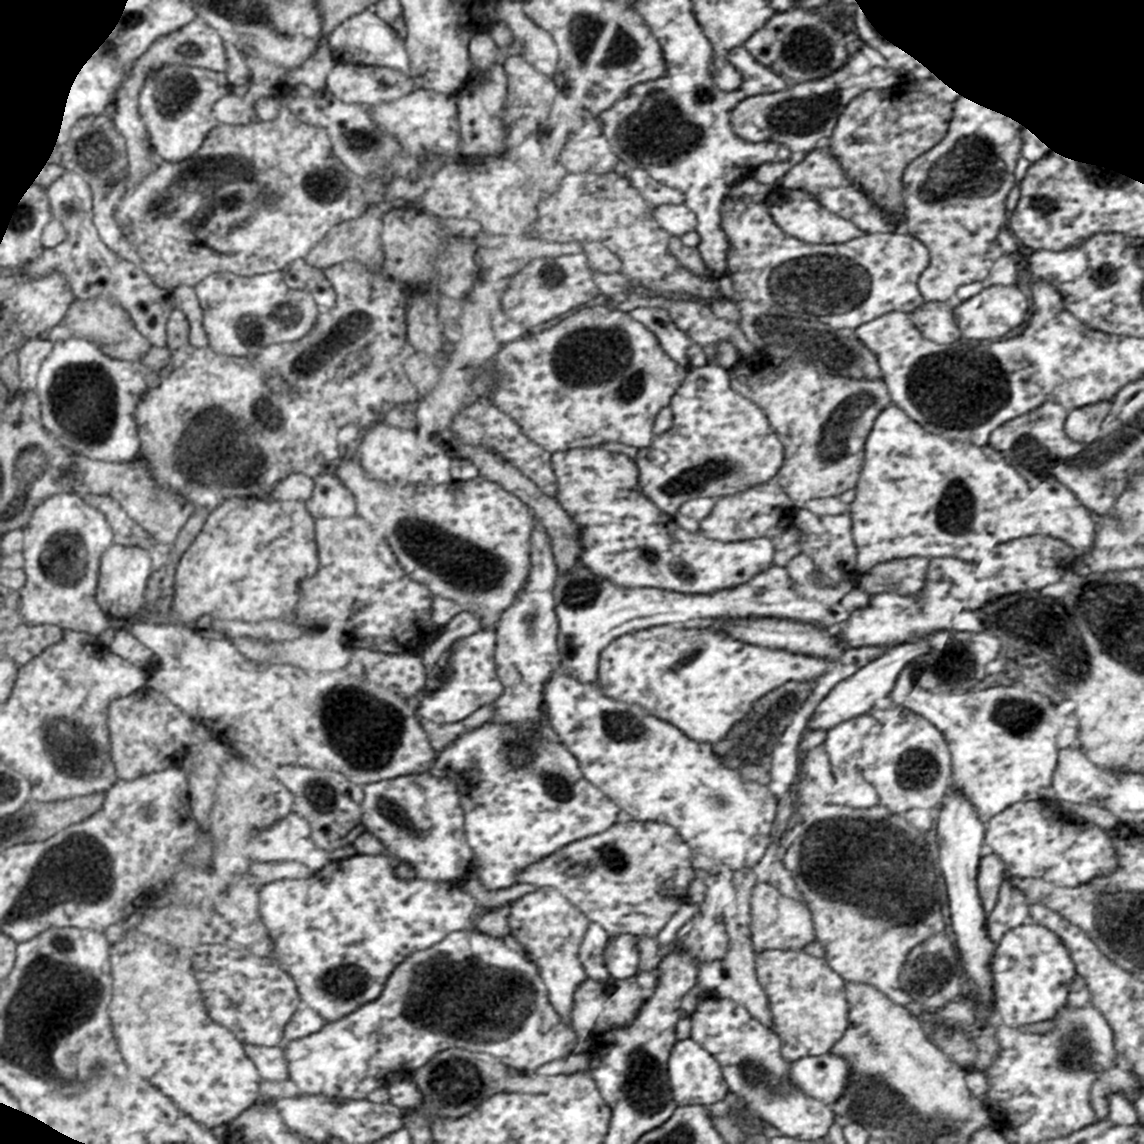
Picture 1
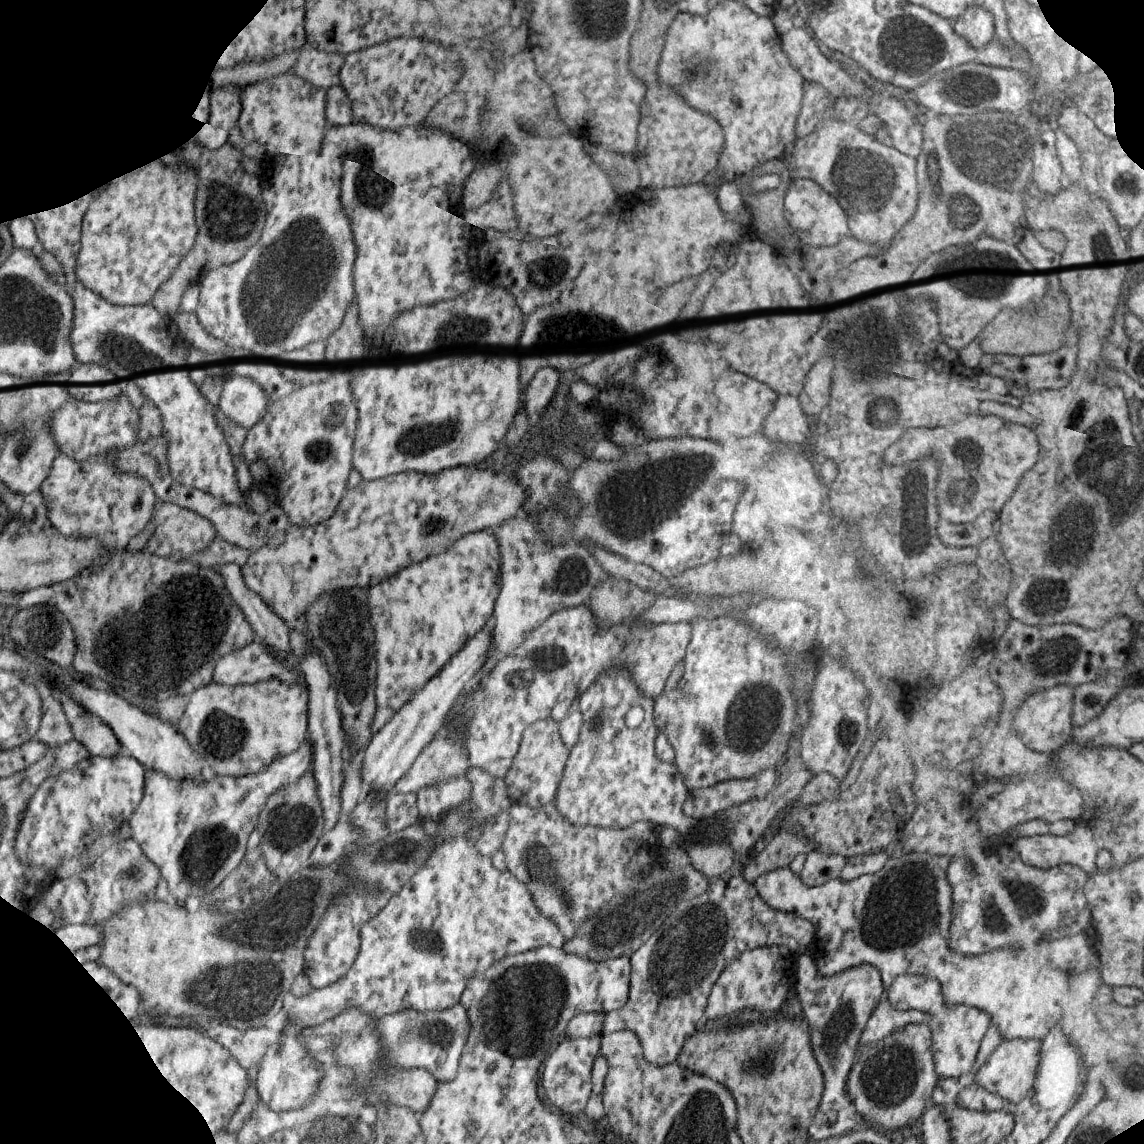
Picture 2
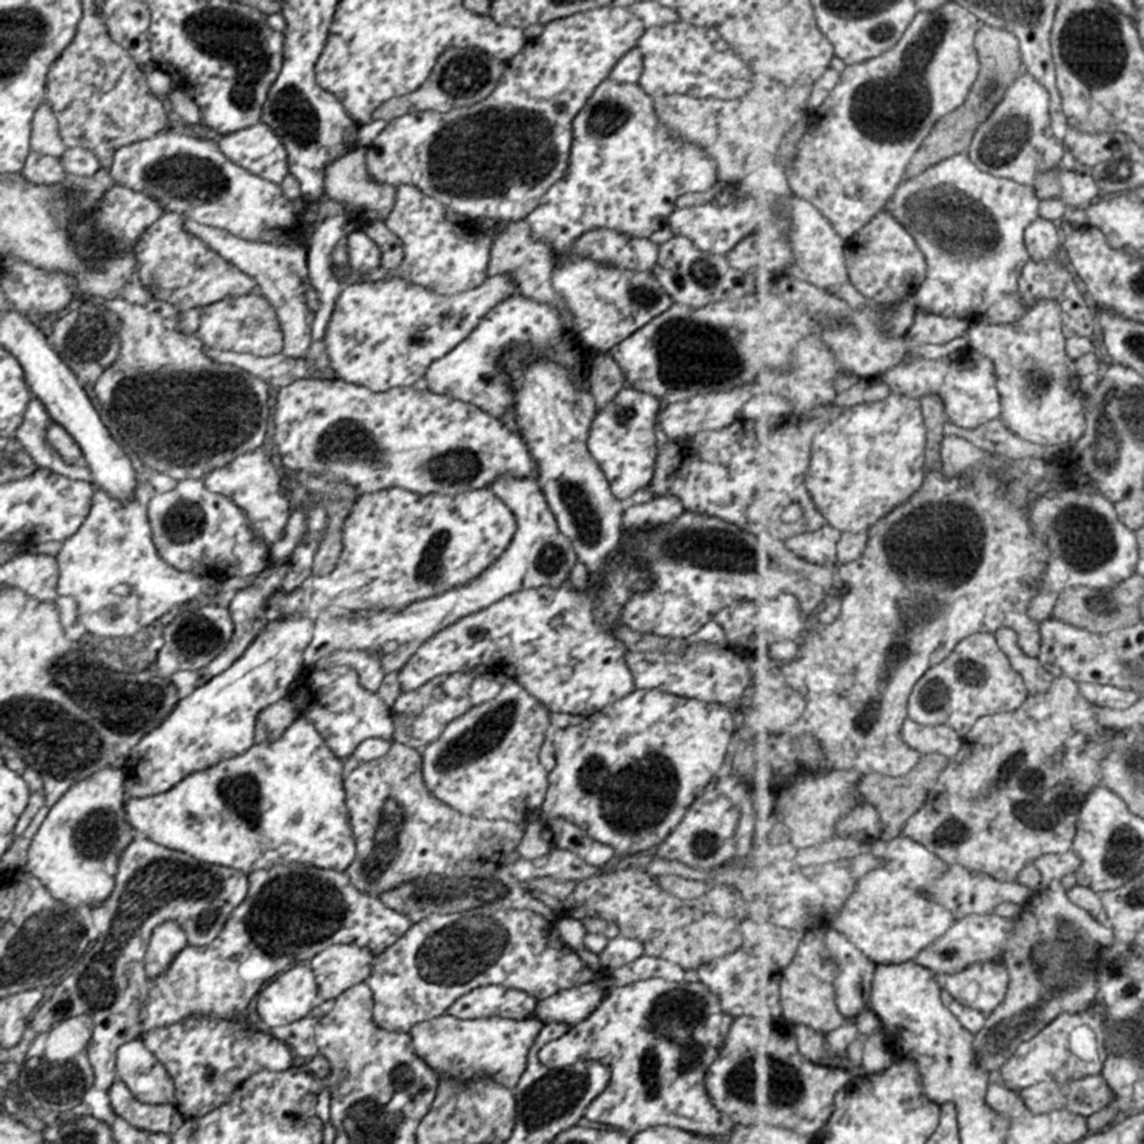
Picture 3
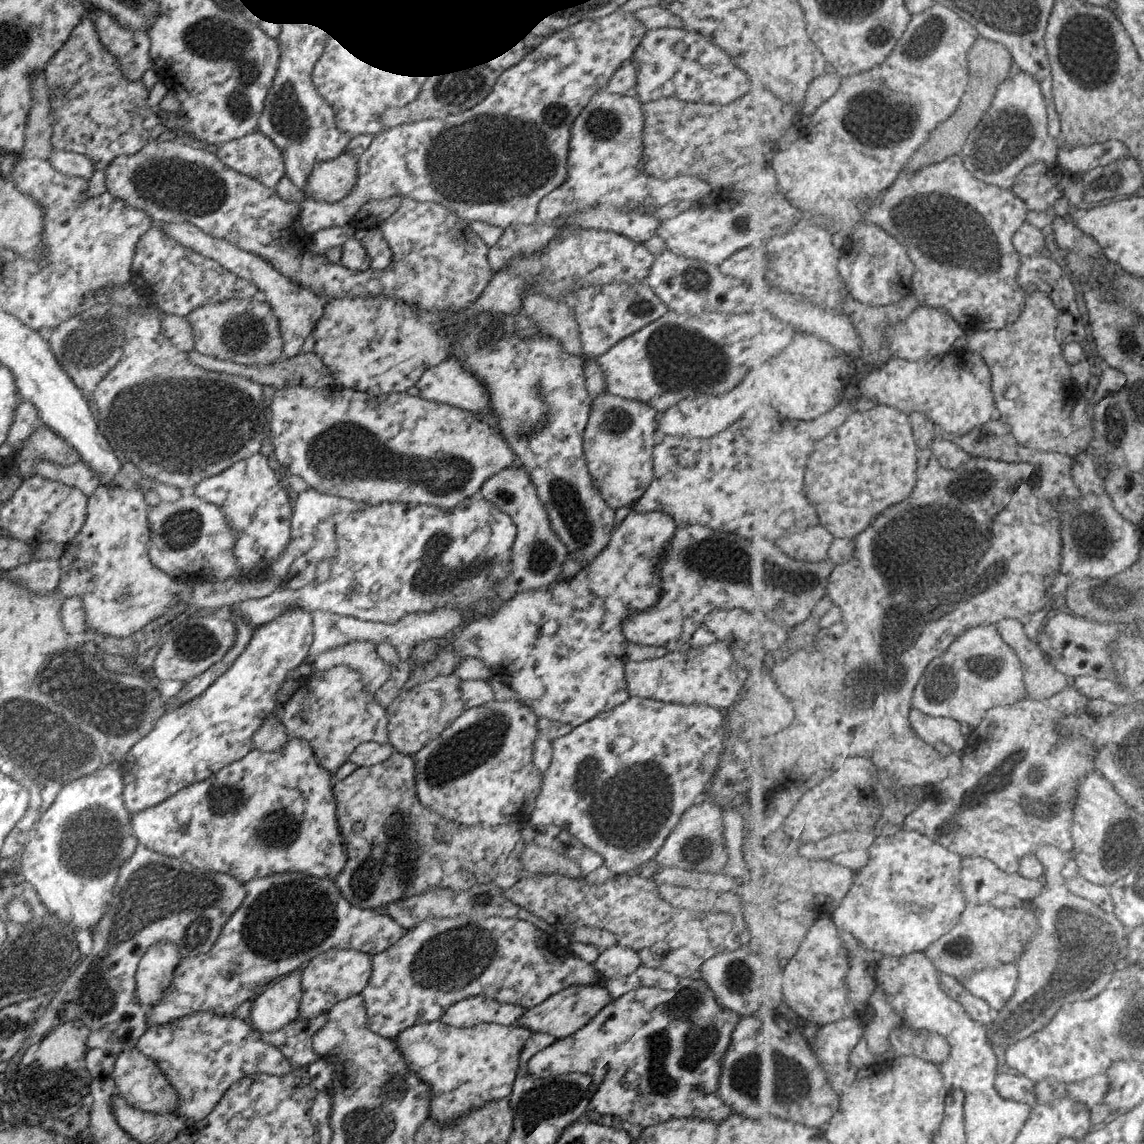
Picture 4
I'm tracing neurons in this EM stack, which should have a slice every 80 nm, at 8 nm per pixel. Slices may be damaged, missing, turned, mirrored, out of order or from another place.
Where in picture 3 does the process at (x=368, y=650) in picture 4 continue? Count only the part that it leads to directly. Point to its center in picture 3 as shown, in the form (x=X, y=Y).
(x=367, y=663)

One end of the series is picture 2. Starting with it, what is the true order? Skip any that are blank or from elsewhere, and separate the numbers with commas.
2, 1, 3, 4

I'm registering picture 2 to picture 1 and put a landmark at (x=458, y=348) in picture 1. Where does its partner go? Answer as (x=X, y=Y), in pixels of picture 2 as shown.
(x=835, y=613)

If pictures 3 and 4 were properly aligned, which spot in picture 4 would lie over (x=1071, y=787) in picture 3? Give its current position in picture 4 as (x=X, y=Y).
(x=1076, y=780)

